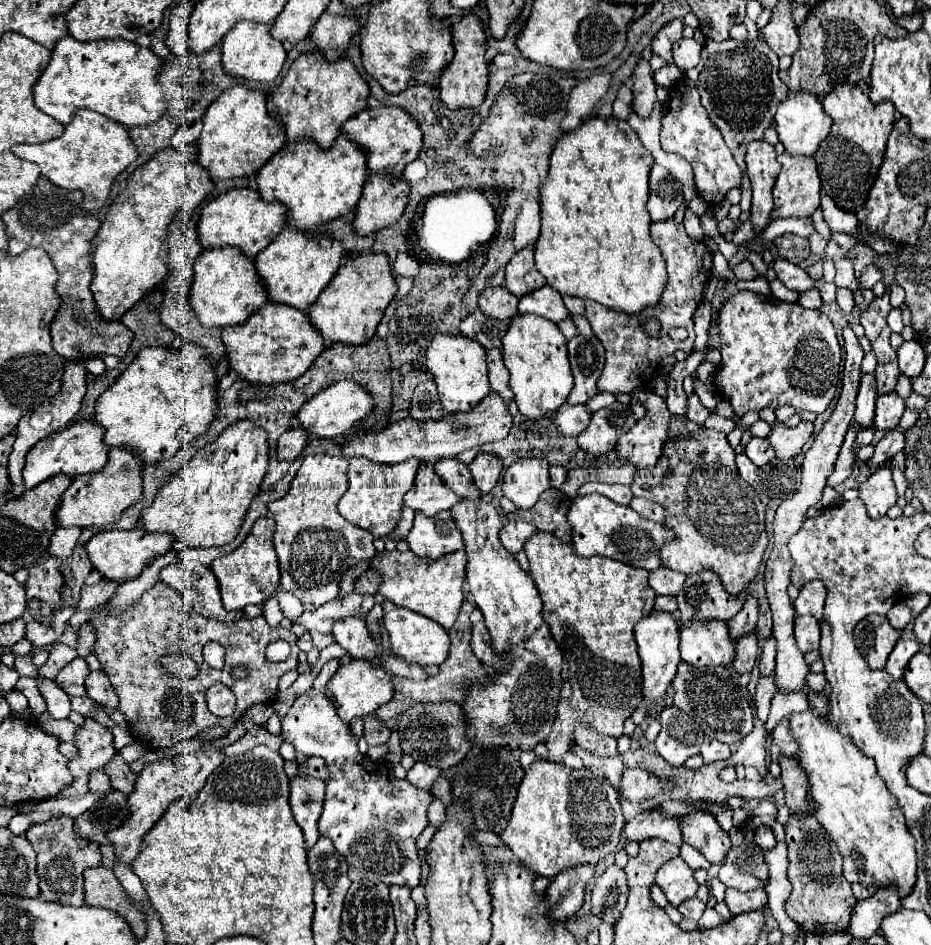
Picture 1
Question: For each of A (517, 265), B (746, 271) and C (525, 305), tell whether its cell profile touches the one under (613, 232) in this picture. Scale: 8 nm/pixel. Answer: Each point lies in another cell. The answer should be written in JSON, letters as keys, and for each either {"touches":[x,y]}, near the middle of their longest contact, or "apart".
{"A":{"touches":[537,267]},"B":"apart","C":{"touches":[553,288]}}

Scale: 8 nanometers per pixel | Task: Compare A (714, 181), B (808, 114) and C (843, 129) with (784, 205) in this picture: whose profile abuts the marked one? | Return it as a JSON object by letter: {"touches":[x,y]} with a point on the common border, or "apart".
{"A":"apart","B":{"touches":[798,155]},"C":{"touches":[818,173]}}

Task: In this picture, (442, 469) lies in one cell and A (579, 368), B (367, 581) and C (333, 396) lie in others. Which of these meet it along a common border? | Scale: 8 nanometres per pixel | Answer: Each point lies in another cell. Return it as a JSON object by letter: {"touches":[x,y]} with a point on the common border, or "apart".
{"A":"apart","B":"apart","C":"apart"}

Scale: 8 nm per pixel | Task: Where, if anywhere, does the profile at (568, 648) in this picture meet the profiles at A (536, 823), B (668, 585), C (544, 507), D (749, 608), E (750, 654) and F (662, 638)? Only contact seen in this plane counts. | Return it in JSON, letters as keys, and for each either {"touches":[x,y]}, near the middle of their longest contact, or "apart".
{"A":{"touches":[554,761]},"B":{"touches":[651,586]},"C":{"touches":[554,535]},"D":"apart","E":"apart","F":{"touches":[638,654]}}

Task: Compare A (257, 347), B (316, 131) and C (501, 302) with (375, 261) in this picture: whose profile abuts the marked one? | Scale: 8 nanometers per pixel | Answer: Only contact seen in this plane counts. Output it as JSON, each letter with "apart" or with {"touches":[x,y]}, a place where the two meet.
{"A":{"touches":[313,326]},"B":"apart","C":"apart"}

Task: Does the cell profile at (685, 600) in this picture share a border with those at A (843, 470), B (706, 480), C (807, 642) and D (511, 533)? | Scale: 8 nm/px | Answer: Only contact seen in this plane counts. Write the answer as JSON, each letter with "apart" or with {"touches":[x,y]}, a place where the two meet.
{"A":"apart","B":{"touches":[719,578]},"C":"apart","D":"apart"}

